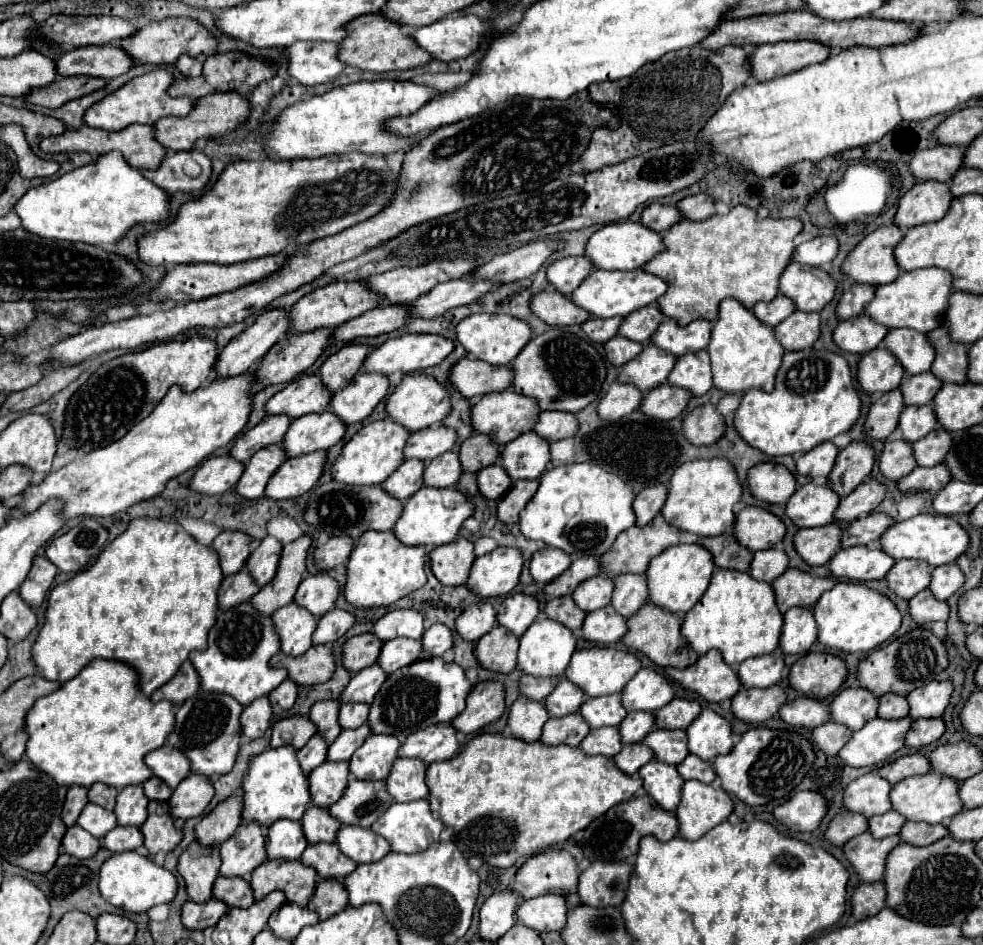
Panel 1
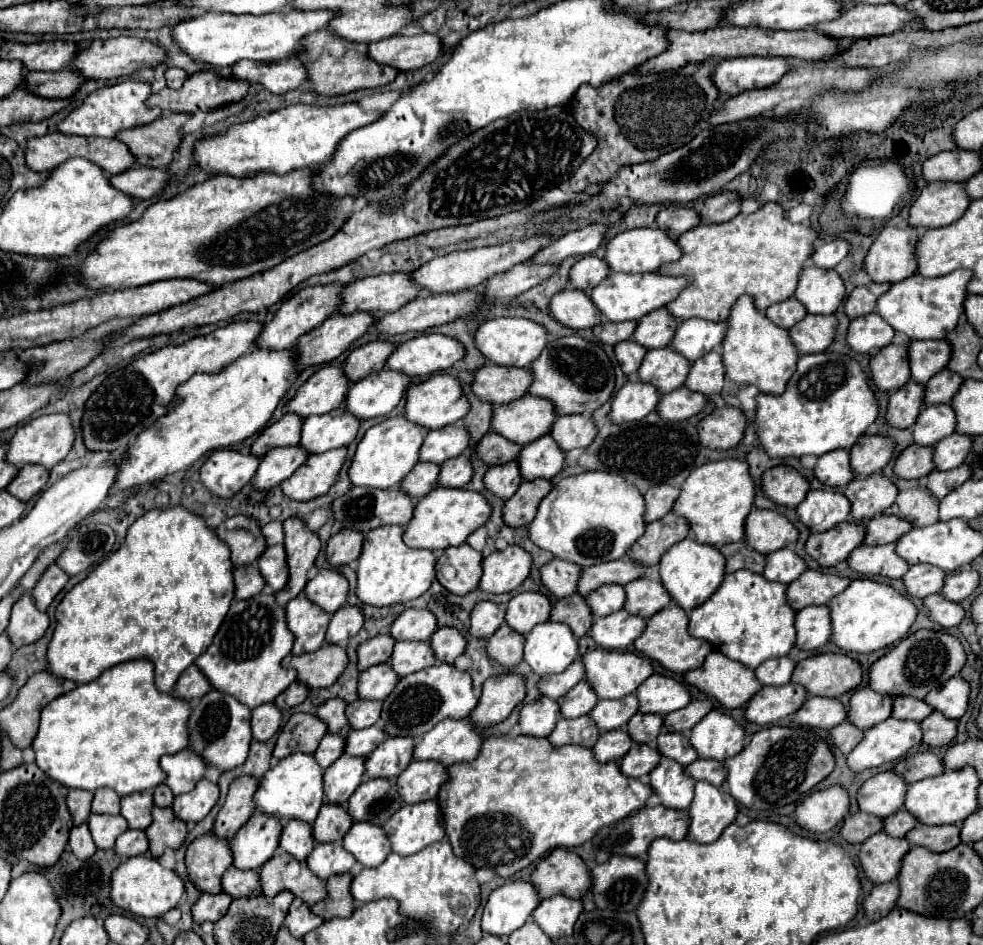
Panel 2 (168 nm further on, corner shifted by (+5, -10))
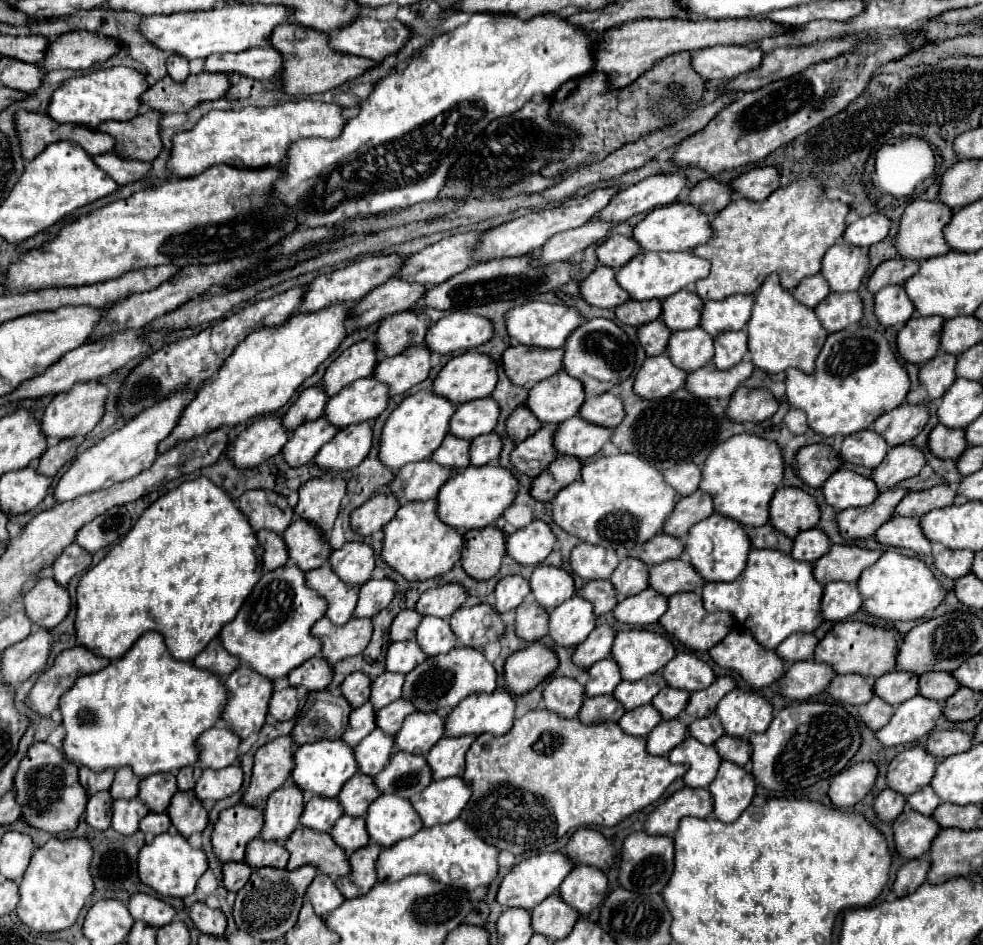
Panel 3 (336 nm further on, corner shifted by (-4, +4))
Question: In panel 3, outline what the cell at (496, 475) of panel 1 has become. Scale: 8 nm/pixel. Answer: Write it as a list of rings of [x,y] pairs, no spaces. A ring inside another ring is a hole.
[[[546,425],[526,441],[518,443],[510,455],[514,469],[528,477],[536,477],[538,473],[542,473],[548,467],[548,463],[556,457],[552,447],[552,433],[554,429]]]

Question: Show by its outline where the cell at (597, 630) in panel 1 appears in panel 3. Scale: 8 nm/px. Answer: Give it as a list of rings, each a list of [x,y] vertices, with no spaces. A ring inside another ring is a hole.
[[[648,587],[638,595],[622,599],[614,607],[614,617],[626,625],[646,627],[658,623],[658,619],[666,613],[666,609],[668,609],[668,599]]]

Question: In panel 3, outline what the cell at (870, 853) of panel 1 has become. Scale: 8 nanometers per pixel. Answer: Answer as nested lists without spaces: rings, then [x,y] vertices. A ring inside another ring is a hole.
[[[904,809],[892,823],[896,853],[904,861],[924,857],[938,829],[940,827],[932,817],[924,817],[920,813],[914,813],[912,809]]]

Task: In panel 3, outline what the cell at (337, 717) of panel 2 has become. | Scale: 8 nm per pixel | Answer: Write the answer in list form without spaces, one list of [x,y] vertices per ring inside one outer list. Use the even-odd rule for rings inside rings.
[[[352,673],[344,679],[340,689],[342,689],[342,695],[346,697],[346,701],[350,703],[350,707],[358,709],[370,697],[370,677],[366,677],[364,673]]]

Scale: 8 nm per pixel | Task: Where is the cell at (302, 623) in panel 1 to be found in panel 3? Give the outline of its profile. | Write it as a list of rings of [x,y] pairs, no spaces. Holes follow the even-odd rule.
[[[330,565],[308,571],[306,585],[326,599],[326,617],[334,625],[344,625],[352,617],[352,611],[358,601],[358,589],[342,583],[338,575],[330,569]]]

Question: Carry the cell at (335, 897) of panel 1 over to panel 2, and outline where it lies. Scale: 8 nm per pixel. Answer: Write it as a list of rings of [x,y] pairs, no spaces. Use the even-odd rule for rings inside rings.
[[[343,873],[343,875],[333,875],[327,879],[327,899],[319,903],[319,907],[315,905],[315,913],[319,913],[323,919],[333,919],[333,917],[349,917],[357,903],[353,899],[353,895],[349,893],[351,887],[351,873]]]

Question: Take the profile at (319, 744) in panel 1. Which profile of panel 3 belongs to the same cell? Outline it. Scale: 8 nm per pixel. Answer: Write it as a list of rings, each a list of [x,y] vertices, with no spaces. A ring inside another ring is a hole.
[[[364,703],[360,709],[354,709],[350,713],[350,721],[348,721],[348,729],[342,735],[342,741],[346,745],[356,747],[368,733],[372,733],[376,729],[374,725],[374,709],[370,703]]]

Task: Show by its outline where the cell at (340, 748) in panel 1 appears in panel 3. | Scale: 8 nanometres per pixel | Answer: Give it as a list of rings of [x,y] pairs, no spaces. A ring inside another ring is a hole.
[[[394,701],[390,705],[386,705],[384,709],[378,709],[376,711],[376,727],[388,735],[394,735],[398,733],[402,721],[406,715],[414,713],[416,709],[412,705],[406,705],[406,701]]]

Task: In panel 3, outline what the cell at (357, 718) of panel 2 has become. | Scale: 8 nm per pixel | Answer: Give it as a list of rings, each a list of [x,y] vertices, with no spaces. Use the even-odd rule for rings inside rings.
[[[382,673],[378,679],[372,681],[370,703],[372,703],[374,711],[378,711],[378,709],[390,705],[392,701],[400,699],[402,681],[404,681],[402,673]]]

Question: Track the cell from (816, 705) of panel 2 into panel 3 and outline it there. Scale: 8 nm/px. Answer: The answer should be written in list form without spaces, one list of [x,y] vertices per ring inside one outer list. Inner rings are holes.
[[[834,675],[826,693],[842,705],[862,705],[872,699],[872,683],[860,675]]]

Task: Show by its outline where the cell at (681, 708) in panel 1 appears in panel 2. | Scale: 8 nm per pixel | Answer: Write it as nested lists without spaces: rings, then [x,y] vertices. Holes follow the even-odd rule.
[[[691,701],[687,707],[683,707],[683,709],[679,709],[679,711],[673,711],[673,713],[669,713],[669,715],[665,715],[665,725],[663,725],[663,729],[665,731],[691,731],[691,727],[693,725],[697,725],[709,711],[713,709],[713,703],[711,701]]]

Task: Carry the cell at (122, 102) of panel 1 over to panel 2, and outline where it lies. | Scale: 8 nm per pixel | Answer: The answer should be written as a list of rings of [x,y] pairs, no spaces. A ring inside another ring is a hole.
[[[121,81],[117,85],[107,85],[87,95],[79,107],[75,107],[61,123],[57,123],[57,131],[65,135],[83,135],[83,137],[113,137],[109,135],[109,131],[115,131],[117,135],[123,129],[147,125],[161,115],[161,109],[157,107],[149,109],[145,105],[149,95],[151,95],[149,83],[141,81]]]

